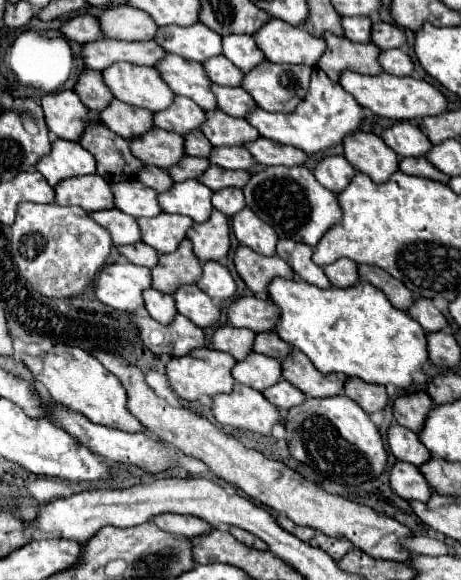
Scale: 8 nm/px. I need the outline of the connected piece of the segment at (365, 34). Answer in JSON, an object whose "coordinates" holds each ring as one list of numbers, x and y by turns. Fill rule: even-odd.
{"coordinates":[[343,16,341,26,345,38,353,42,371,42,371,20,367,16]]}

